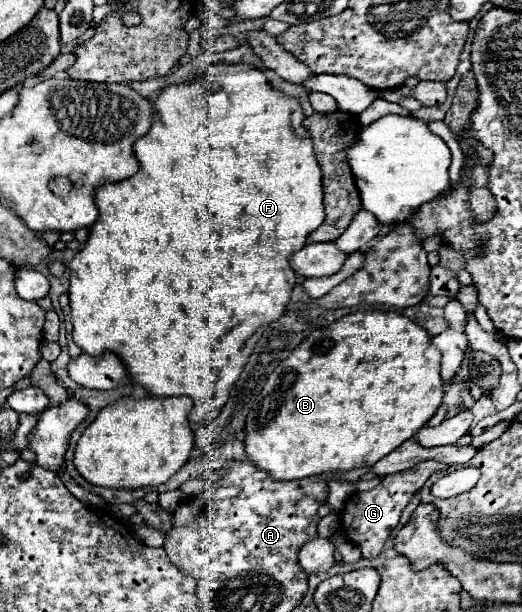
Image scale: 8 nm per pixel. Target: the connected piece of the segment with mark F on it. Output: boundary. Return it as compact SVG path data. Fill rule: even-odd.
M216 64L216 66L210 66L202 76L198 76L198 78L192 80L190 84L172 84L172 86L168 86L166 90L162 90L160 96L154 100L154 108L156 108L156 114L154 114L154 122L152 122L150 132L148 132L146 136L142 136L142 138L134 144L134 152L136 152L136 158L138 158L138 162L140 162L140 172L138 172L136 176L128 178L128 180L122 180L122 182L116 182L116 184L106 184L106 186L102 186L102 188L96 190L96 206L98 206L98 210L100 210L100 218L98 218L96 224L92 226L92 232L90 232L90 236L88 236L84 248L82 248L82 250L70 260L70 264L68 264L68 268L70 268L70 290L68 290L68 296L70 296L70 308L72 308L72 324L74 324L74 332L72 332L72 334L74 334L76 344L82 348L82 352L86 352L86 354L90 354L90 356L100 356L100 354L104 354L104 352L114 352L114 354L122 360L122 364L126 366L130 378L132 378L134 382L138 382L140 386L144 386L146 392L148 392L150 396L166 396L166 392L176 392L176 396L190 396L192 402L194 402L194 406L192 406L192 410L190 410L190 414L188 414L188 420L190 420L190 422L196 422L196 424L202 424L202 422L212 422L212 420L220 414L222 406L226 404L226 400L228 400L228 396L230 396L230 390L232 390L234 382L238 380L240 372L244 370L244 366L246 366L246 362L248 362L248 358L250 358L250 354L252 354L256 342L260 340L264 328L266 328L268 324L272 324L274 320L278 320L278 318L284 314L284 310L286 310L286 304L288 304L288 300L290 300L290 294L292 294L292 288L294 288L296 276L298 276L298 274L294 272L294 268L290 266L290 258L292 258L294 252L298 252L300 248L306 246L308 234L324 222L322 172L320 172L320 166L318 166L318 162L316 162L316 158L314 158L312 140L310 140L310 136L308 136L308 130L304 130L304 126L302 126L304 112L302 112L300 104L298 104L294 98L284 96L282 92L274 90L274 88L266 82L264 72L260 72L260 70L256 70L256 68L248 66L248 64Z

